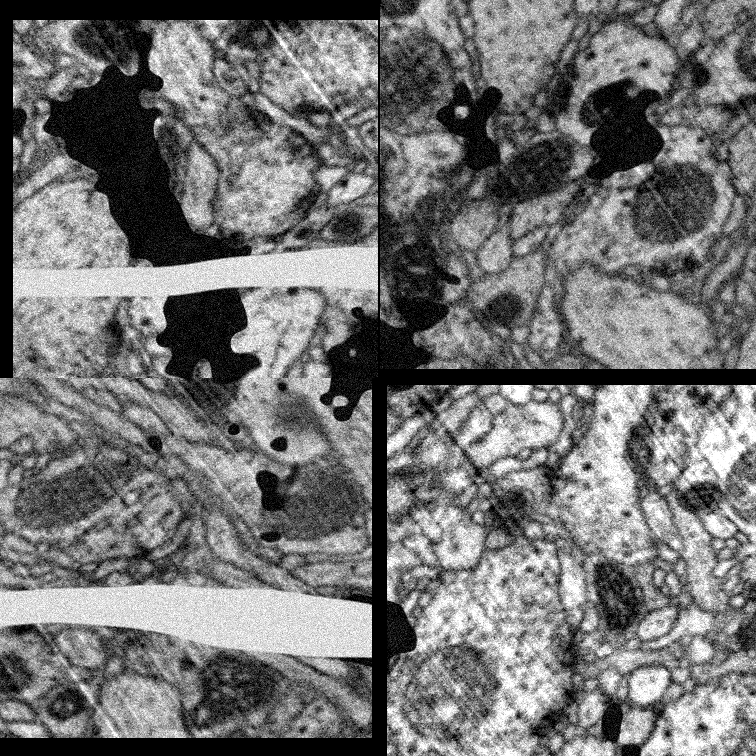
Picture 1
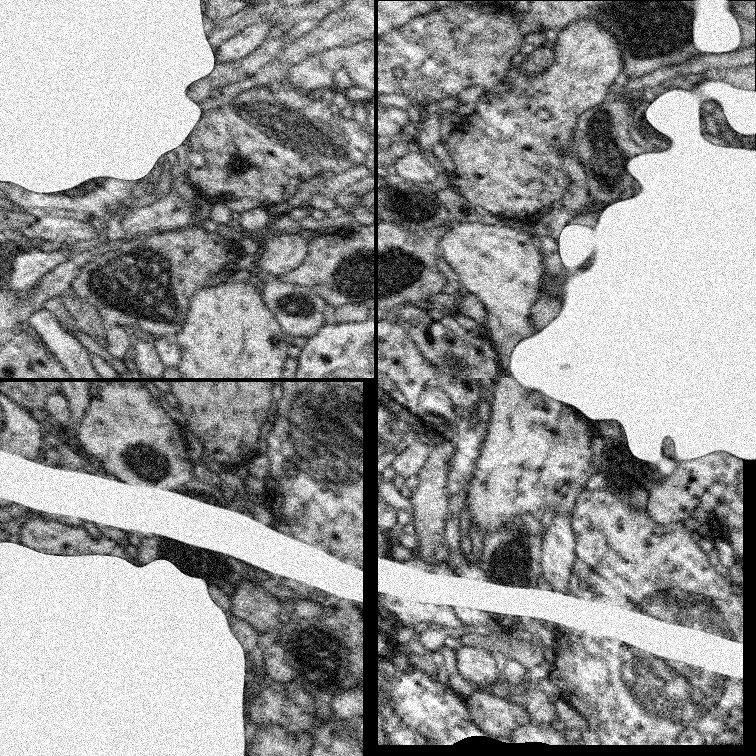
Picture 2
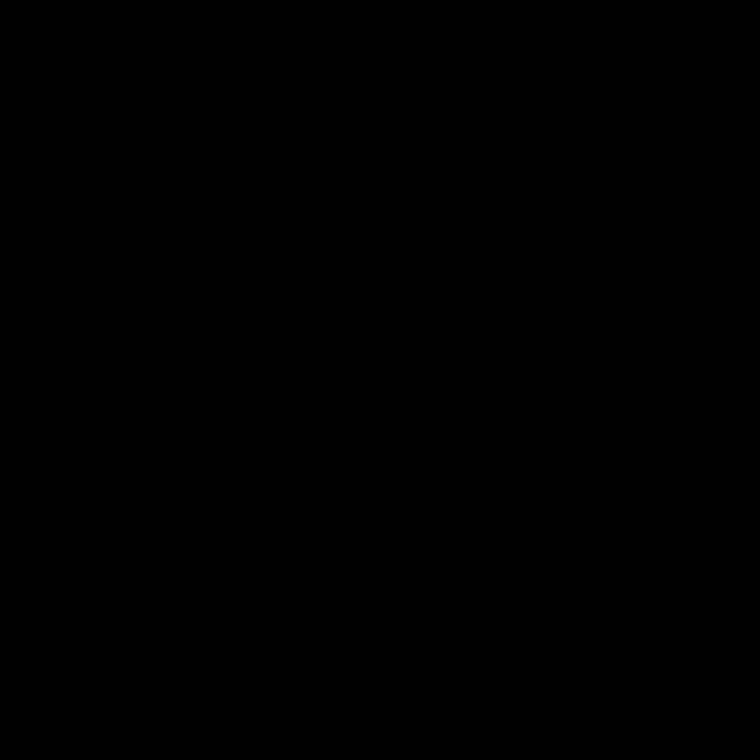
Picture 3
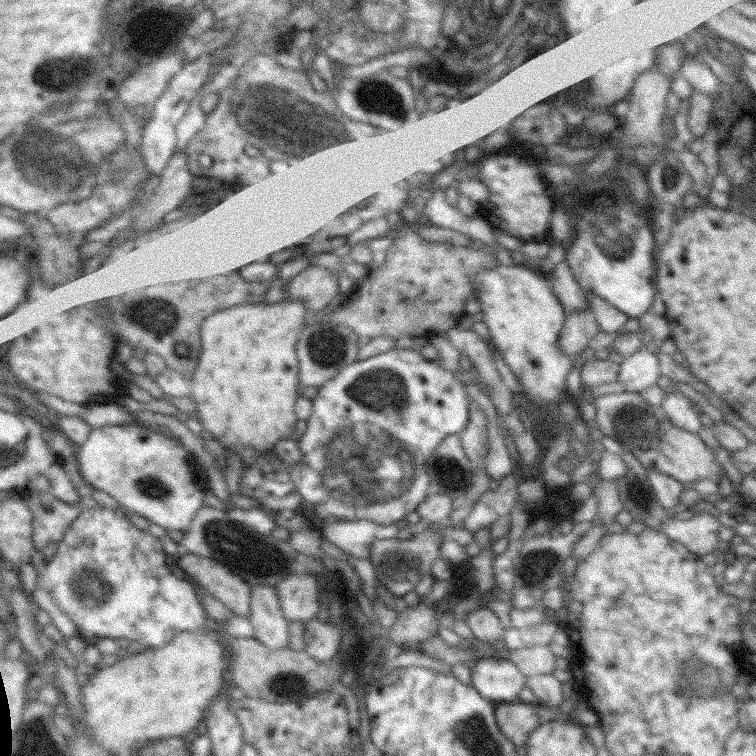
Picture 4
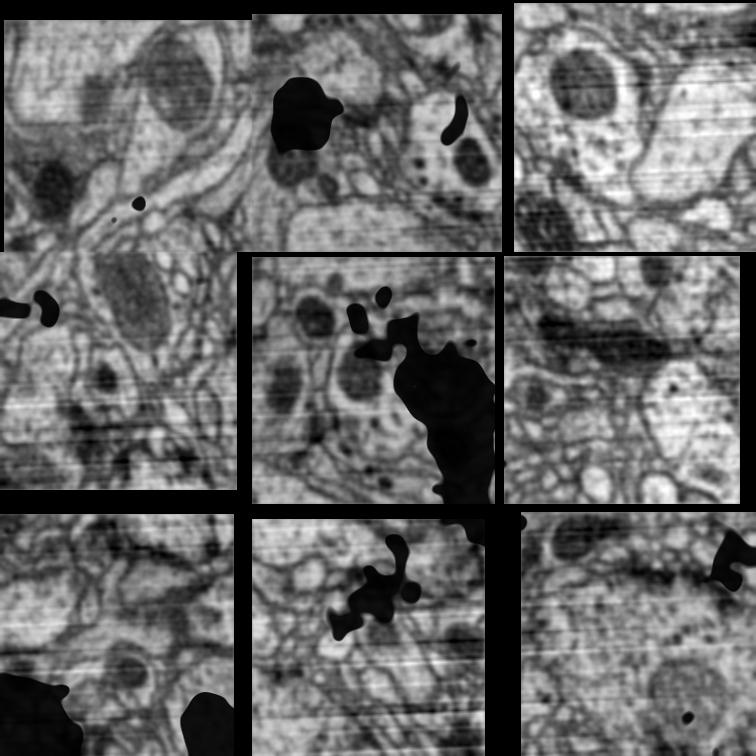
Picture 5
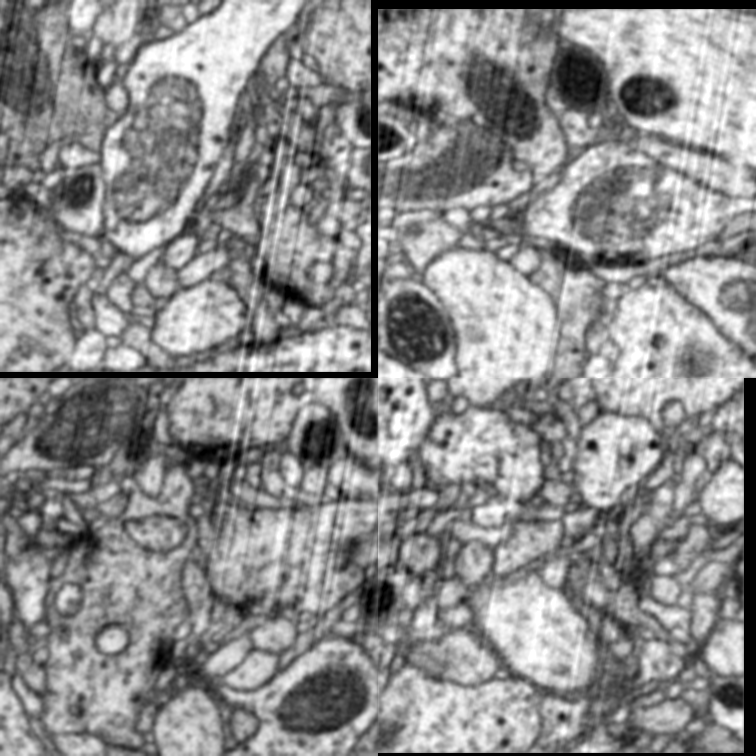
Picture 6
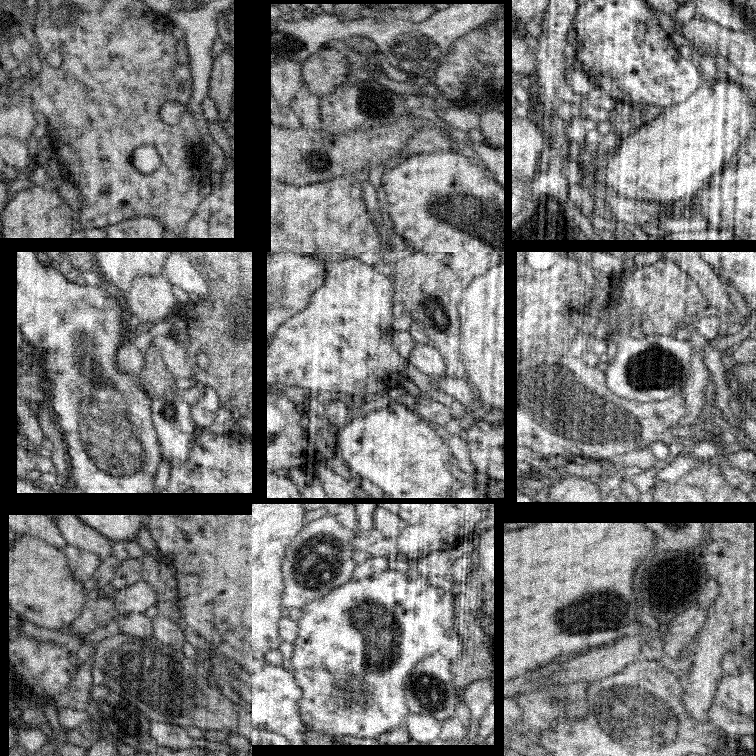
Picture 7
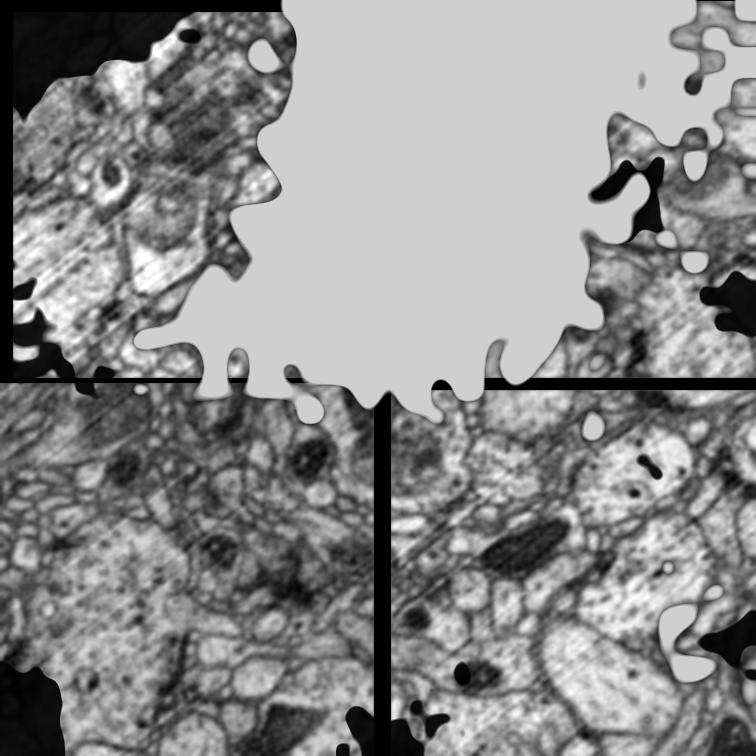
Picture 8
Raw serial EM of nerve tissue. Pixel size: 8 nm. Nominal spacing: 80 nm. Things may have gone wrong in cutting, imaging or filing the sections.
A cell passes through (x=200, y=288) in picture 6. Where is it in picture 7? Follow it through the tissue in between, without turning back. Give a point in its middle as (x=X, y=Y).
(x=32, y=577)

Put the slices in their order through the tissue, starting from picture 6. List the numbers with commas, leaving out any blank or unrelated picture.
6, 7, 8, 4, 5, 1, 2

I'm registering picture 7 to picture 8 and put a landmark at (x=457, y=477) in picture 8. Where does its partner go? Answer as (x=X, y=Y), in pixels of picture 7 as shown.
(x=300, y=705)

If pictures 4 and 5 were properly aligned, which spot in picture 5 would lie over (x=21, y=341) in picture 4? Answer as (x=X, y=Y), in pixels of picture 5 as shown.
(x=326, y=32)

